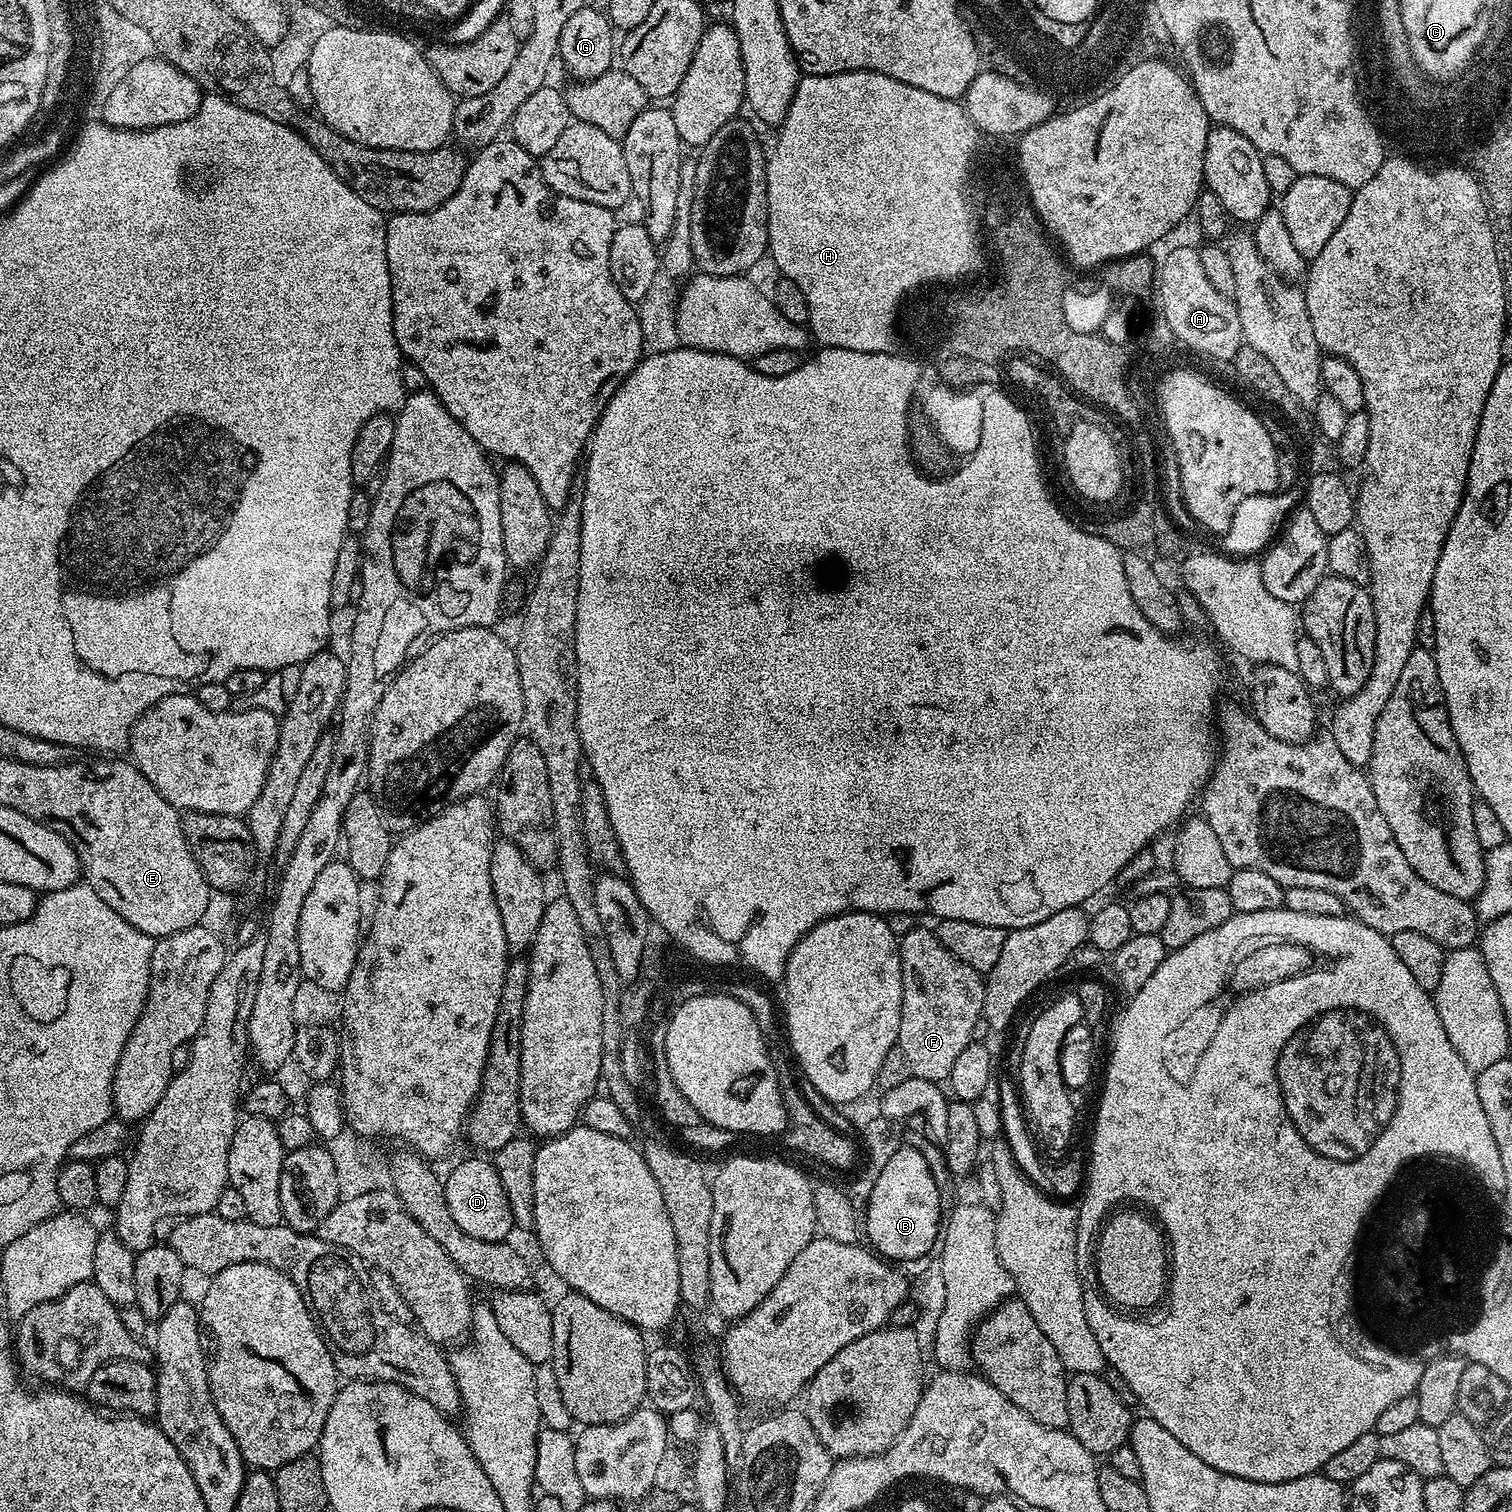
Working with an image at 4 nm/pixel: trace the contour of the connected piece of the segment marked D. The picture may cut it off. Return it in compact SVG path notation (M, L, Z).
M491 1159L464 1160L444 1180L446 1206L450 1206L450 1215L470 1238L478 1238L482 1242L504 1242L509 1239L514 1221L510 1214L510 1202L506 1198L506 1190L502 1190L502 1182L498 1179L498 1170Z

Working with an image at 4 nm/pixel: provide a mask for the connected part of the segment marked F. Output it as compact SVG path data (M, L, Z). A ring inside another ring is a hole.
M912 928L898 940L902 966L902 1010L898 1046L906 1054L912 1075L947 1081L958 1054L973 1043L974 1026L984 1014L985 977L958 962L929 928Z

